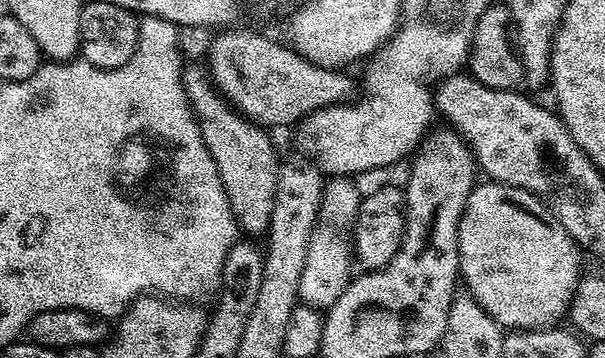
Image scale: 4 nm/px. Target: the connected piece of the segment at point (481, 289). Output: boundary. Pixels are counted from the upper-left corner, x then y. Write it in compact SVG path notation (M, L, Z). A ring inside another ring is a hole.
M476 184L459 224L459 271L462 284L467 284L466 292L507 331L545 329L562 322L559 320L562 317L564 320L570 310L575 285L581 276L579 246L539 197L512 185L486 184Z

